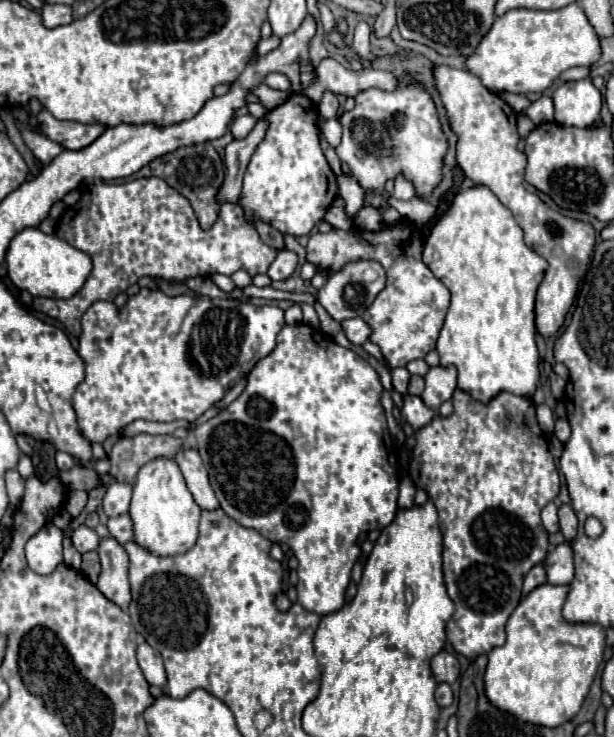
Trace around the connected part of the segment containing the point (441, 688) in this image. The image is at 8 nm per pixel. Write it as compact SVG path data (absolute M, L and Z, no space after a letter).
M438 684L438 688L436 688L436 702L442 708L452 704L452 690L450 690L448 684Z

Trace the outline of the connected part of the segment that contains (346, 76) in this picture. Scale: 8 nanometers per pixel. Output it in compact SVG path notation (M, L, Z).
M324 58L316 68L316 80L304 88L304 96L310 98L314 104L320 104L324 92L338 92L344 96L356 96L368 88L380 88L386 92L394 92L398 78L386 70L364 68L362 72L346 70L334 58Z

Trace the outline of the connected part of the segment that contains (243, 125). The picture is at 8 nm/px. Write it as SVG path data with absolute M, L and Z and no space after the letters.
M246 114L246 116L236 116L236 118L232 120L230 132L232 132L232 136L234 136L236 140L242 140L244 136L250 134L250 130L254 128L254 124L256 124L256 118L252 118L250 114Z

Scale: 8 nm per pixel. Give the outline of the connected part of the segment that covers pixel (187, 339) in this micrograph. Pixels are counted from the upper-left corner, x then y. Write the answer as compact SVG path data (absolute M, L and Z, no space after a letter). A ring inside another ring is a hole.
M142 288L136 296L130 296L124 308L116 308L114 302L104 302L104 300L92 304L86 310L86 314L82 316L82 334L80 334L80 348L78 348L78 354L82 356L84 364L86 364L86 378L78 384L74 398L72 398L72 406L78 416L78 426L84 434L84 438L88 442L104 442L108 436L118 434L124 426L128 426L130 422L134 422L138 418L154 420L154 422L174 422L174 420L198 418L214 402L218 402L226 390L236 386L260 358L264 358L266 354L272 352L272 348L276 346L276 334L282 330L282 326L284 326L284 310L280 310L278 306L254 306L250 302L240 302L240 300L220 300L220 298L202 298L202 296L168 298L164 292L160 292L160 290L154 292L148 288ZM186 300L194 300L188 312L186 312Z

